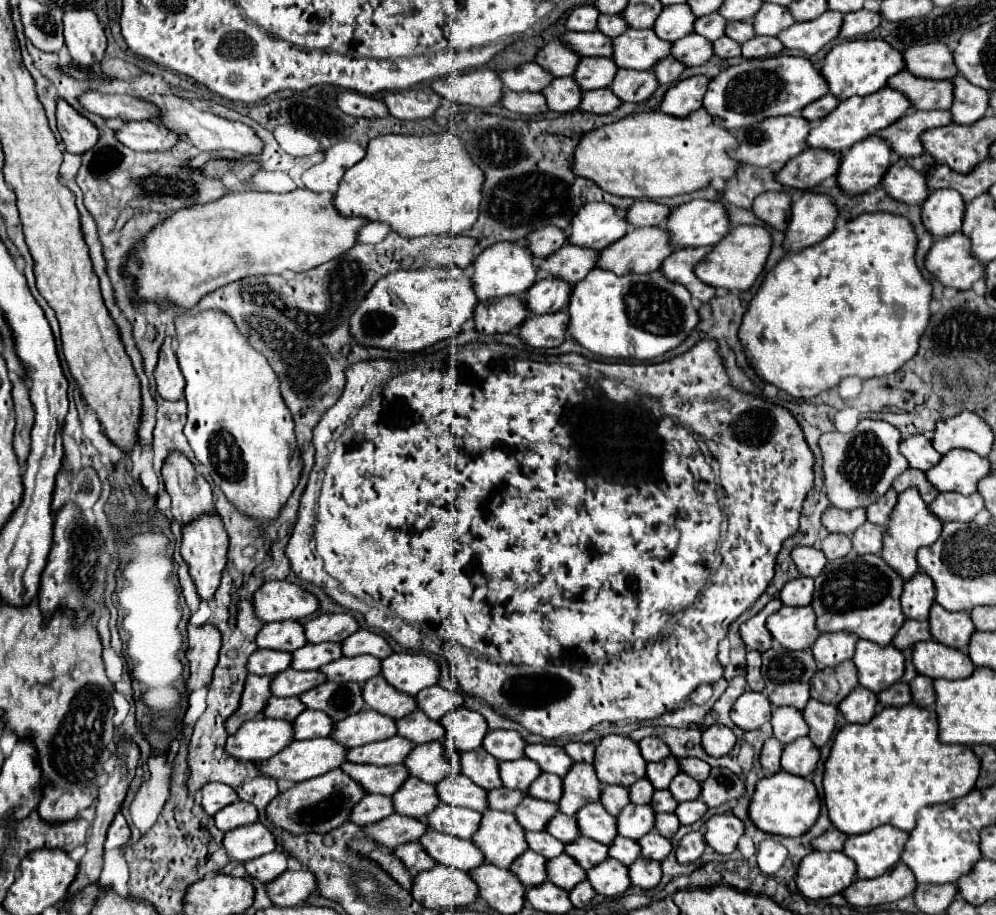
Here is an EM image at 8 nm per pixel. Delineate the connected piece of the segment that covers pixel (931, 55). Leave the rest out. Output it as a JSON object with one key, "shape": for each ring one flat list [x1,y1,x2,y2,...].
{"shape":[[943,43,915,45,903,53,907,71,925,79,953,79,957,75,951,51]]}

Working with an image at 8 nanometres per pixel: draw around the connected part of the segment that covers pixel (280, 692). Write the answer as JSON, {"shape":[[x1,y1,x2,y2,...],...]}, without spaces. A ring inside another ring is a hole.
{"shape":[[289,667,271,679,271,693,275,697,299,697,307,689,321,683,325,683,321,671,295,671]]}

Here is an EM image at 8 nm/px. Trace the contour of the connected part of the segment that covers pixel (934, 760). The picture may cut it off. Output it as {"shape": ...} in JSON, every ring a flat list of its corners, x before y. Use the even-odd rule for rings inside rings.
{"shape":[[917,705,883,707,869,723,849,723,839,729,825,761,823,795,831,823,847,835,861,835,879,825,893,825,897,829,911,831,915,827,915,815,921,807,965,797,975,787,977,775,979,759,969,747,939,743,935,711,921,709]]}

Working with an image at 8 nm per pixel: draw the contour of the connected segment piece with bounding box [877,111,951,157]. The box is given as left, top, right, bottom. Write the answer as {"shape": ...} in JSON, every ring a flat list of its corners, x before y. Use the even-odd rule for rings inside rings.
{"shape":[[911,111,877,135,887,139,897,155,915,157,925,151,921,143,921,133,933,127,943,127,947,123,951,123,949,111]]}

